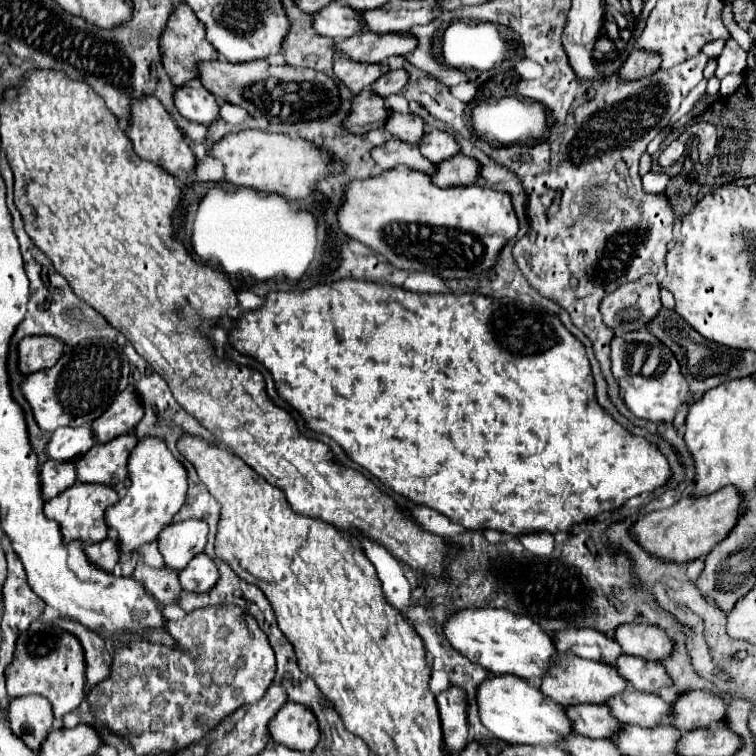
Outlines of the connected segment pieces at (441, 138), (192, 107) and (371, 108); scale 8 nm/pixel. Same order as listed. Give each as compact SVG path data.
M431 130L421 138L419 152L423 152L423 156L431 160L433 164L439 164L441 160L447 160L449 156L455 156L459 152L459 146L451 134Z
M187 84L187 88L177 88L173 102L179 114L183 114L189 122L209 126L215 118L219 118L219 102L203 86L195 88L193 84Z
M363 90L353 98L353 106L343 120L343 126L353 134L365 134L369 130L381 128L391 112L385 108L381 96L373 96L371 90Z

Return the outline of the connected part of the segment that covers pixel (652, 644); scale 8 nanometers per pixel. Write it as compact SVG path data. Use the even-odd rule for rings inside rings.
M621 624L613 632L615 640L619 640L619 646L625 654L641 656L645 660L663 660L671 654L671 640L667 634L657 626L647 624Z

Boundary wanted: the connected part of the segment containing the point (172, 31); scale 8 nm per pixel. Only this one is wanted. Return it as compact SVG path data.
M185 2L175 6L175 12L171 14L171 20L167 20L167 28L163 30L163 36L159 38L159 44L161 44L159 48L163 52L163 66L167 68L167 76L171 76L171 82L175 86L187 84L187 80L195 78L197 62L219 58L217 50L205 38L203 24L197 20L197 16L191 12L191 8Z

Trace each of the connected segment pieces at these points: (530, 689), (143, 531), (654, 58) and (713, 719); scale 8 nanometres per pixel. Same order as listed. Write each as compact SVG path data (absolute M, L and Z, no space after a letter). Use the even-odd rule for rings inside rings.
M489 676L477 688L477 706L481 724L499 740L509 744L555 744L571 732L565 708L543 696L537 686L517 676Z
M161 438L139 440L135 450L131 452L127 470L131 486L127 488L125 498L121 498L105 512L109 528L117 530L117 544L121 554L137 552L137 548L141 548L143 544L157 540L159 532L167 524L171 524L173 516L183 506L187 492L187 472L181 462L169 452Z
M631 52L627 62L619 70L621 80L641 80L643 76L651 76L659 70L659 54L651 52Z
M703 690L683 692L671 706L675 708L675 728L681 728L681 732L717 724L725 716L725 702L721 696Z

